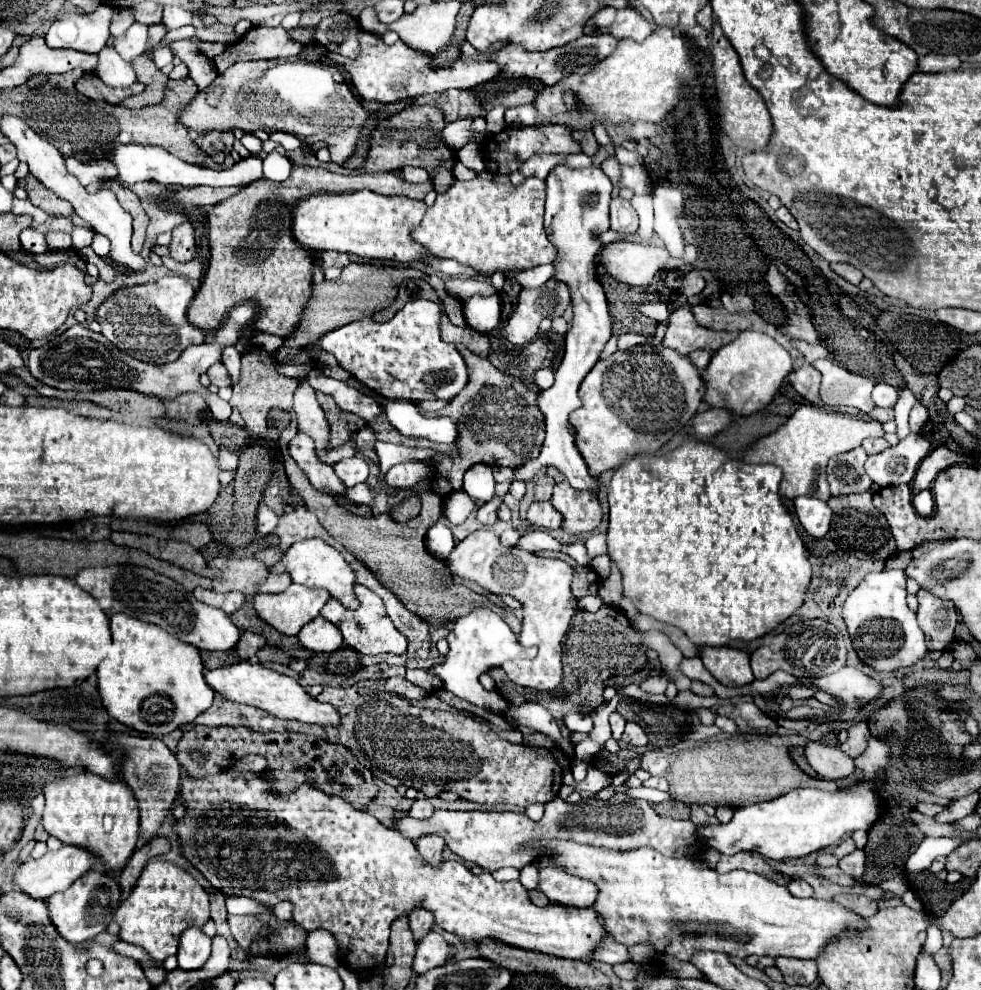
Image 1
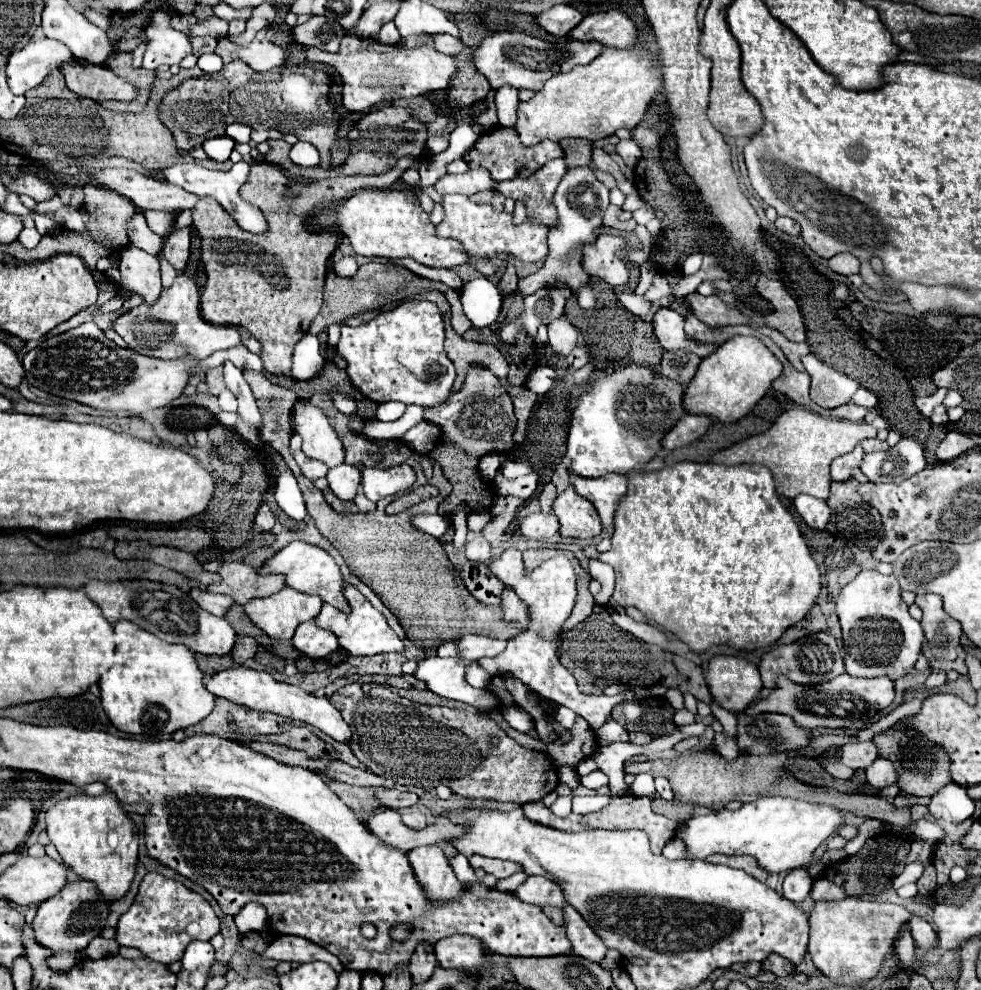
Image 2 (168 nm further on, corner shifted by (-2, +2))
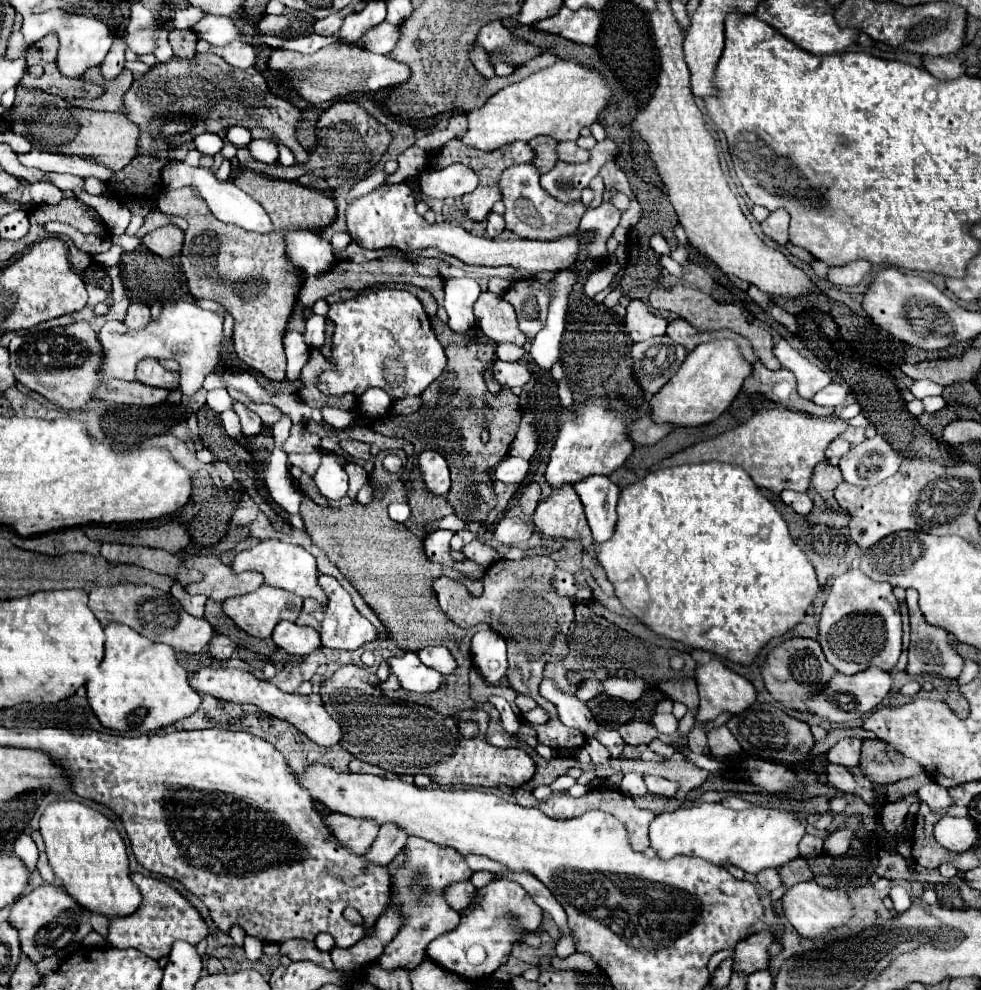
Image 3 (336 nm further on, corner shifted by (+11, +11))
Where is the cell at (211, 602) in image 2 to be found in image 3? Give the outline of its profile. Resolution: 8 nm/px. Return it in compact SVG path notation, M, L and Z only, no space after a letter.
M174 583L170 593L172 593L172 597L176 597L180 601L180 605L186 609L186 613L190 613L194 617L204 617L204 603L206 603L204 595L188 595L180 583Z

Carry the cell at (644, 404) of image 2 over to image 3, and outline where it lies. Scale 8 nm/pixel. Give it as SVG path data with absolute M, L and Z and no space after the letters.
M592 397L584 405L578 405L574 409L574 419L566 421L558 433L544 473L552 489L560 489L562 485L574 485L590 475L610 475L624 465L634 449L632 441L626 435L626 429L638 417L638 411L632 407L628 411L618 411L620 407L624 407L624 401L618 397Z

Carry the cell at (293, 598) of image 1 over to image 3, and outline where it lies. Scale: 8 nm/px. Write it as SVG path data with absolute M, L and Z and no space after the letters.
M262 585L258 587L256 591L248 593L248 595L242 595L242 597L232 597L232 599L226 599L222 603L222 609L224 613L242 629L246 631L248 635L254 635L254 637L260 637L260 639L266 639L272 635L272 629L288 619L288 621L296 621L296 617L300 615L302 611L302 597L290 593L290 591L284 591L284 589L276 589L276 587L270 587L270 585Z

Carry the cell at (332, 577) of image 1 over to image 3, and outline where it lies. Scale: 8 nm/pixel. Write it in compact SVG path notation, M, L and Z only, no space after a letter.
M276 539L260 541L256 547L240 551L230 567L232 567L234 573L240 573L240 571L258 571L258 573L264 575L264 583L266 585L286 589L286 591L290 591L294 595L304 597L304 599L312 597L318 603L326 603L328 601L326 593L318 585L316 559L306 549L302 549L298 545L288 545L288 543L282 543L282 541L276 541Z

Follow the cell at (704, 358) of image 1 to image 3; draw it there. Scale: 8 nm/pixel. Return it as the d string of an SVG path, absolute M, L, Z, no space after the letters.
M668 335L652 337L632 345L632 375L646 397L652 397L678 371L686 359L686 349Z

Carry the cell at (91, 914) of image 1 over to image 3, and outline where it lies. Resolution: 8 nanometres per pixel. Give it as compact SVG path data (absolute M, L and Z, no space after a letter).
M42 885L22 895L14 903L10 911L10 923L14 929L18 929L22 953L34 963L40 963L44 957L54 955L72 941L82 913L84 909L60 885Z

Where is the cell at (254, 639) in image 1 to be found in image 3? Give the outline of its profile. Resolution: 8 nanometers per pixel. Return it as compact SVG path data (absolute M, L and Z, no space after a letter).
M214 635L212 641L208 643L208 653L214 659L218 659L218 661L230 659L230 655L234 653L234 649L236 649L236 643L230 637L224 637L224 635Z

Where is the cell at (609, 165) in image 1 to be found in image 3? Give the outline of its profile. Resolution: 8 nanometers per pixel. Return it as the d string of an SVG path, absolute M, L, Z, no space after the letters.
M568 141L568 143L558 143L556 153L558 153L558 159L560 159L560 161L566 161L566 163L586 163L588 157L590 157L590 151L580 149L580 147L578 147L576 143L572 143L572 141Z

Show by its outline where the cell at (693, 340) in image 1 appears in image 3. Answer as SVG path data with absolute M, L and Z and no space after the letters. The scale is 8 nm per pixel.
M630 301L630 305L626 307L624 329L634 343L646 341L654 335L664 335L666 327L668 327L668 321L654 315L642 301Z

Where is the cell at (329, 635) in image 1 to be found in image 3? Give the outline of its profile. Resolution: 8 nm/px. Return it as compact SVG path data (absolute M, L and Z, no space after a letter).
M280 621L272 633L274 643L290 655L308 655L320 647L320 635L312 627L300 627L292 621Z

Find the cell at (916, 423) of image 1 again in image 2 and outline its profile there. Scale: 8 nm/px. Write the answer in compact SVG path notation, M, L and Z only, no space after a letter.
M938 388L933 396L916 397L915 405L922 415L929 418L934 408L943 403L943 400L948 393L947 388Z

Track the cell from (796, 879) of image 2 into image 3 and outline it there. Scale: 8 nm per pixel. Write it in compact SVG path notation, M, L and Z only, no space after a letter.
M762 869L758 875L756 875L756 881L760 887L764 887L766 891L774 891L776 887L782 885L780 881L780 875L776 869Z

